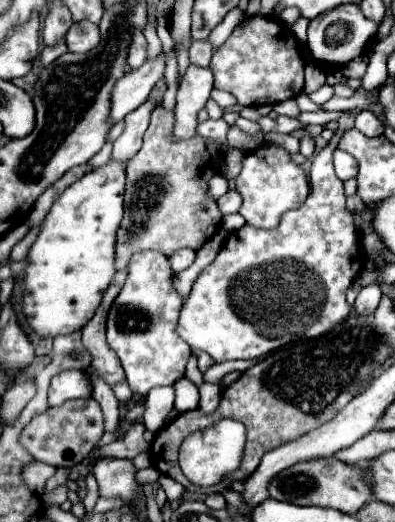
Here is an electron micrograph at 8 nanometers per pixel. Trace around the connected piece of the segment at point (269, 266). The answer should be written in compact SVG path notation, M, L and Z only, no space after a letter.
M338 129L328 145L312 159L310 195L304 205L284 213L276 229L252 229L250 225L244 225L230 233L212 265L198 275L190 295L182 301L176 333L192 349L206 351L214 363L232 359L262 359L286 343L322 337L338 323L346 321L352 309L346 303L346 289L362 273L366 253L354 225L354 215L346 209L342 181L336 177L332 167L332 153L342 133L344 131Z

